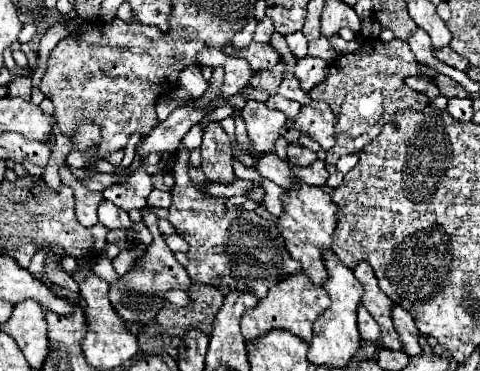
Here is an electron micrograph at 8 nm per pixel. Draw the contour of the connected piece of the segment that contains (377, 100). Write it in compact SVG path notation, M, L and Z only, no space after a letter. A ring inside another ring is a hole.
M368 39L356 53L340 55L330 63L326 79L310 91L312 99L328 103L338 117L336 145L326 153L326 163L336 163L342 155L358 153L360 147L368 143L368 137L372 141L380 133L382 125L390 121L390 113L398 109L418 111L430 103L424 93L406 85L406 77L424 77L432 81L420 73L420 63L414 61L410 47L400 39L392 39L388 43Z

